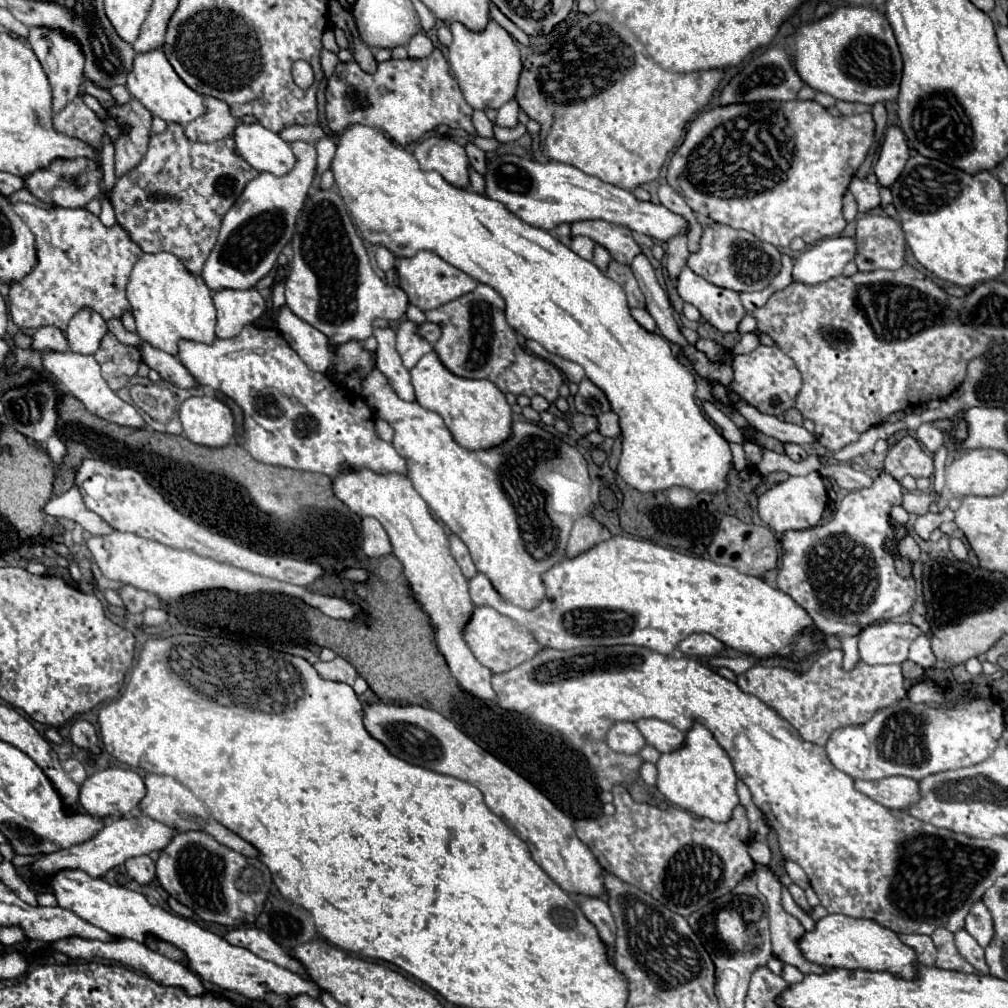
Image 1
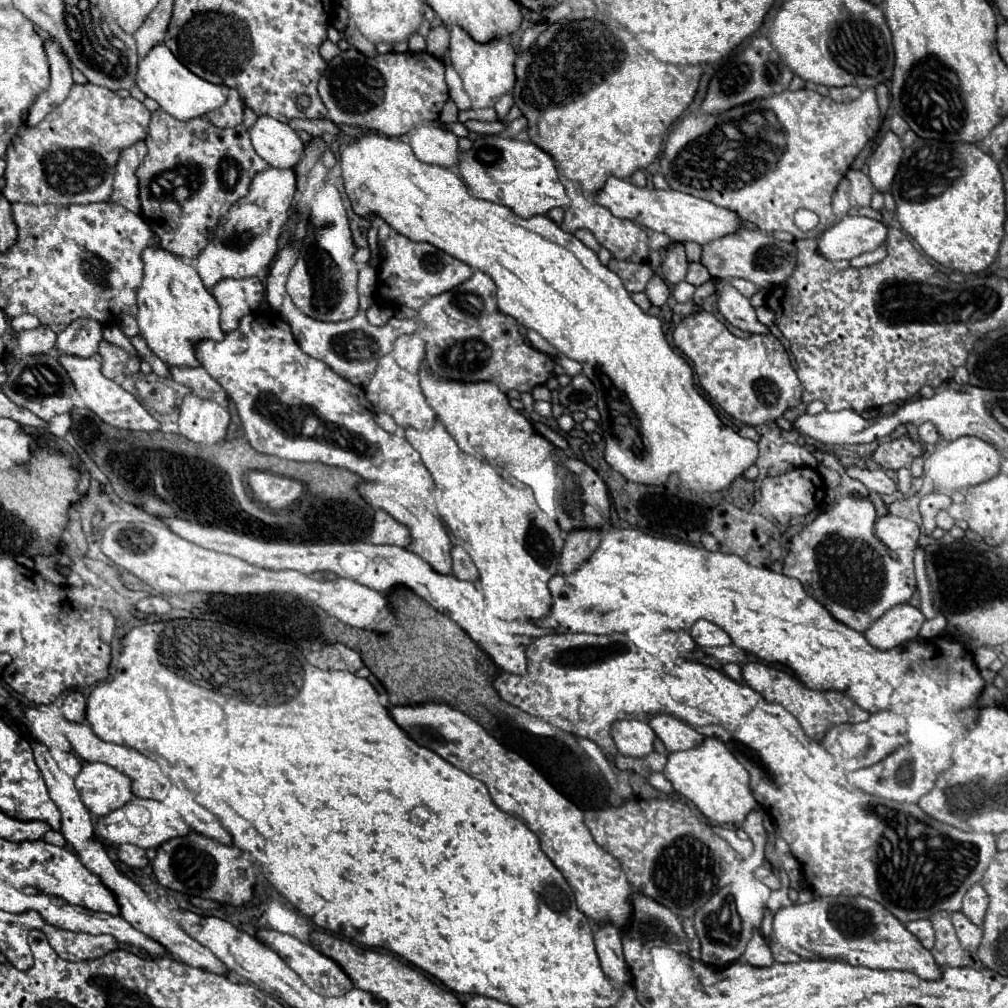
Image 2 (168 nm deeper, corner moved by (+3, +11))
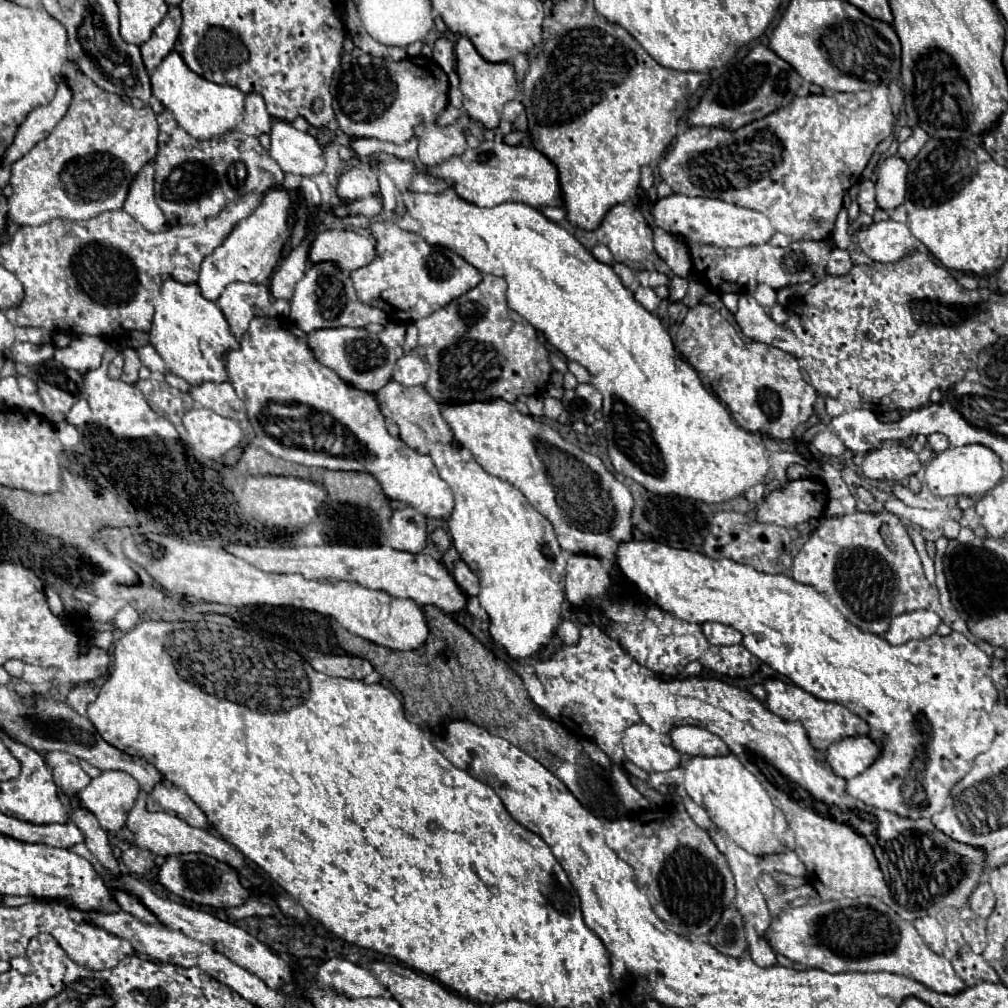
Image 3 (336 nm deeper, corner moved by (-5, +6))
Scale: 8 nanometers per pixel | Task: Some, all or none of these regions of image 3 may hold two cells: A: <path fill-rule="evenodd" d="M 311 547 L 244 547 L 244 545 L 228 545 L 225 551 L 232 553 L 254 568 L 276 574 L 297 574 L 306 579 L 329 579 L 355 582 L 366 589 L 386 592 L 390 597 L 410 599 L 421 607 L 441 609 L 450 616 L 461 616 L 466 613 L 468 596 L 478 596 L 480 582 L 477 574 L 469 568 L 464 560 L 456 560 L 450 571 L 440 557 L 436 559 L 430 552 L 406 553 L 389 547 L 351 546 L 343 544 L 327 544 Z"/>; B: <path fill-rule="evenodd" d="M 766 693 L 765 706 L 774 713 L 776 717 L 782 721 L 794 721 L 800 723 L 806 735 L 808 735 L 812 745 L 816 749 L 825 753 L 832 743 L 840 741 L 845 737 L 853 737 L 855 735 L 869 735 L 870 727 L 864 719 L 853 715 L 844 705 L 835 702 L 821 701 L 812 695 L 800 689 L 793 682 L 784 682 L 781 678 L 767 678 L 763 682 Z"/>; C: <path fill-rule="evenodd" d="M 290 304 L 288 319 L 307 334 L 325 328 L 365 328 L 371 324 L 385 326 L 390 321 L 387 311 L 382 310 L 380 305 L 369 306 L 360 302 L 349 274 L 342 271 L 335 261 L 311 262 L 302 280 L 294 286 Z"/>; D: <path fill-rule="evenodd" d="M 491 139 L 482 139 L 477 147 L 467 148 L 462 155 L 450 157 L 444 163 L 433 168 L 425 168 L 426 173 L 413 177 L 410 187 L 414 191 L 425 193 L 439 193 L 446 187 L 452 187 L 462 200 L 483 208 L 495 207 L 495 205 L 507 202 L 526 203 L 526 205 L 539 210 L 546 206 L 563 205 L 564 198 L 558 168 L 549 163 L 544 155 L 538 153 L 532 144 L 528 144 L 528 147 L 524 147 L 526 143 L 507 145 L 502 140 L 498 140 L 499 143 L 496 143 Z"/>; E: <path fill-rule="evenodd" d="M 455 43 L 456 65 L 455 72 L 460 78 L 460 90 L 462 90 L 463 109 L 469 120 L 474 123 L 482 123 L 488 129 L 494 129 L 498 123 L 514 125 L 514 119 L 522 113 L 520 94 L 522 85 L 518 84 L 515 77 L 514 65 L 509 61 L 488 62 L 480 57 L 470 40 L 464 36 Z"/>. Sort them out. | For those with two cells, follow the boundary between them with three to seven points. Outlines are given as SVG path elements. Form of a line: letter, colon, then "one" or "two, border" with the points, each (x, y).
A: two, border (452, 571), (450, 576), (467, 596)
B: one
C: one
D: one
E: two, border (519, 98), (509, 100), (502, 107), (500, 110), (502, 122)

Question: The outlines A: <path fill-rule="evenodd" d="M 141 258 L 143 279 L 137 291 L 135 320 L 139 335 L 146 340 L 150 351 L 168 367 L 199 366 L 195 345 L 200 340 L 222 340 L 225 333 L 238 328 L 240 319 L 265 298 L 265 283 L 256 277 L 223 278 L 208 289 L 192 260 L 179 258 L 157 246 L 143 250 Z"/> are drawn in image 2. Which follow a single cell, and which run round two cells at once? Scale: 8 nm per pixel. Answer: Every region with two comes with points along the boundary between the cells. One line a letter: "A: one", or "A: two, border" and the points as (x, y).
A: two, border (211, 289), (211, 293), (220, 309), (220, 328), (225, 332)

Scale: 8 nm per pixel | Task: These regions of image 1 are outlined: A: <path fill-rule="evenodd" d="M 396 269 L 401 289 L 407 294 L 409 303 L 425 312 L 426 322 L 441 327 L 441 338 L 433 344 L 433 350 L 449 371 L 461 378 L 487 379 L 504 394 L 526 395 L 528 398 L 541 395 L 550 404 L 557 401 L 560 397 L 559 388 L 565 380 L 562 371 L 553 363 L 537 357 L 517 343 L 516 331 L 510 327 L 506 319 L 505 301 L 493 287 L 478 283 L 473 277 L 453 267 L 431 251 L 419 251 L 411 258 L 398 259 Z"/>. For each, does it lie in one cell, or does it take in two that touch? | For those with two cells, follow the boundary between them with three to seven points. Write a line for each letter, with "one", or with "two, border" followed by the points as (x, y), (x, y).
A: two, border (478, 283), (472, 290), (425, 312)

